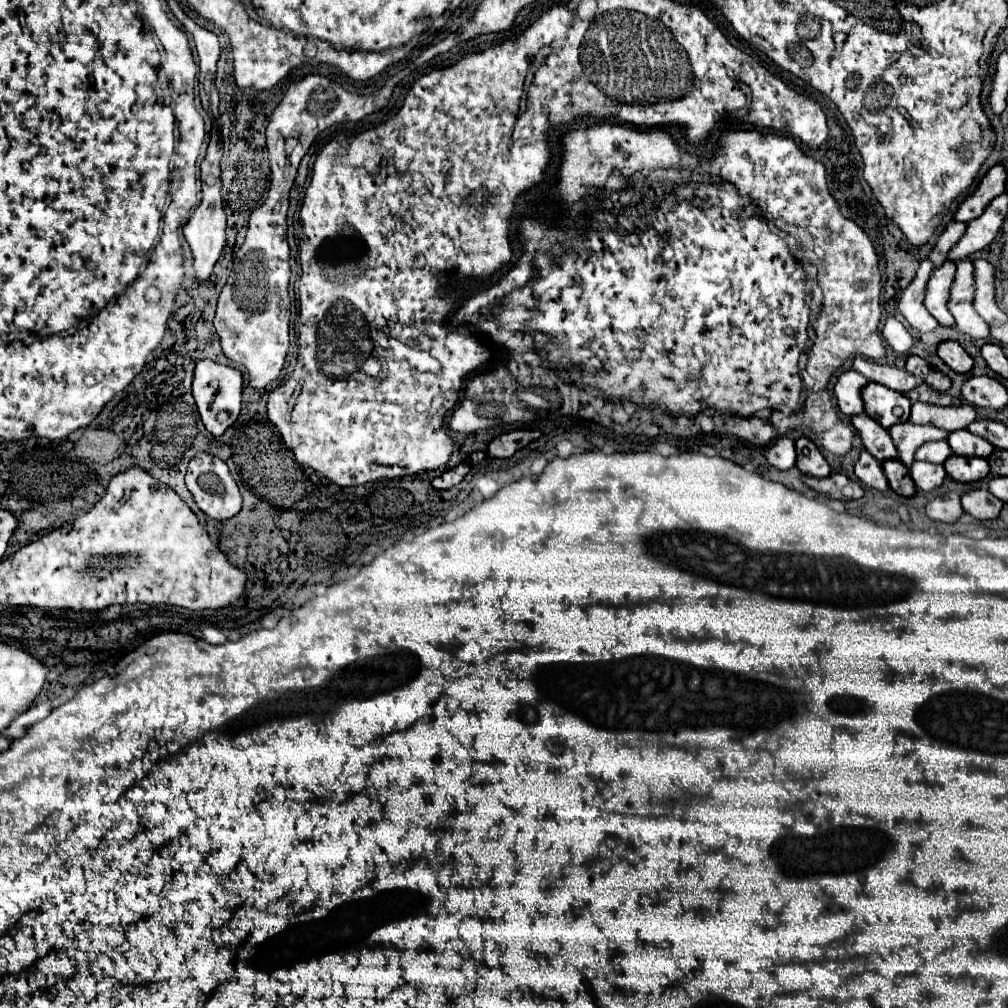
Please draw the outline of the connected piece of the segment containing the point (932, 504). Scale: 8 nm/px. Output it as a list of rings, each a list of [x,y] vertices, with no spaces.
[[[949,493],[949,495],[941,495],[941,497],[931,499],[925,505],[925,513],[927,513],[927,517],[931,517],[935,521],[945,521],[945,523],[957,521],[957,517],[963,513],[959,495],[957,493]]]

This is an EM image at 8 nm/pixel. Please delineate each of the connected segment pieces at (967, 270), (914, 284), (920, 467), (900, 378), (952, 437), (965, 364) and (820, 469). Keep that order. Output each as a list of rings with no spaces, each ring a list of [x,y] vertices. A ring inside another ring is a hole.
[[[957,261],[955,271],[955,285],[951,285],[951,295],[947,301],[947,307],[951,315],[955,317],[955,327],[973,337],[973,339],[987,339],[989,327],[987,323],[975,315],[975,309],[971,305],[973,301],[973,265],[971,261]]]
[[[929,259],[919,263],[915,279],[909,283],[909,287],[901,293],[901,299],[897,301],[897,307],[901,315],[907,319],[907,323],[917,329],[919,333],[933,331],[939,323],[933,319],[933,315],[923,307],[923,295],[925,295],[925,283],[929,279],[929,273],[933,271],[933,263]]]
[[[913,461],[909,471],[911,471],[911,479],[915,481],[917,489],[921,489],[921,491],[931,491],[931,489],[939,487],[943,483],[943,479],[947,477],[943,465],[935,465],[935,463],[927,463],[927,461]]]
[[[863,357],[853,359],[853,369],[859,371],[861,375],[865,375],[867,381],[881,383],[899,393],[905,393],[917,385],[917,379],[911,373],[897,369],[897,367],[889,367],[889,365],[879,365],[879,363],[863,359]]]
[[[967,429],[949,433],[947,443],[955,455],[965,455],[965,457],[989,457],[991,451],[995,449],[991,443],[987,443],[979,435],[969,433]]]
[[[943,341],[937,347],[937,355],[955,371],[955,373],[967,373],[973,367],[973,359],[965,353],[965,349],[957,341]]]
[[[801,437],[795,441],[795,447],[797,447],[797,467],[801,473],[811,477],[827,477],[831,473],[827,461],[823,459],[821,451],[815,447],[813,441]]]

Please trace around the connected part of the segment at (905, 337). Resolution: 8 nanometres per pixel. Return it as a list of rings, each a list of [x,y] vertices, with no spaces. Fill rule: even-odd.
[[[895,317],[887,319],[887,323],[885,323],[885,327],[883,327],[881,333],[883,333],[885,343],[891,347],[891,351],[895,351],[899,355],[907,353],[911,349],[911,345],[913,345],[911,333]]]

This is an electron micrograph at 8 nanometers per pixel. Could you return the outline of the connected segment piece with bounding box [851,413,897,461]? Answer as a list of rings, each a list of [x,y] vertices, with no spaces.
[[[861,413],[851,417],[853,427],[857,429],[863,447],[879,461],[887,461],[887,459],[895,459],[897,457],[897,449],[887,433],[887,429],[883,429],[877,421],[873,421],[869,415]]]

